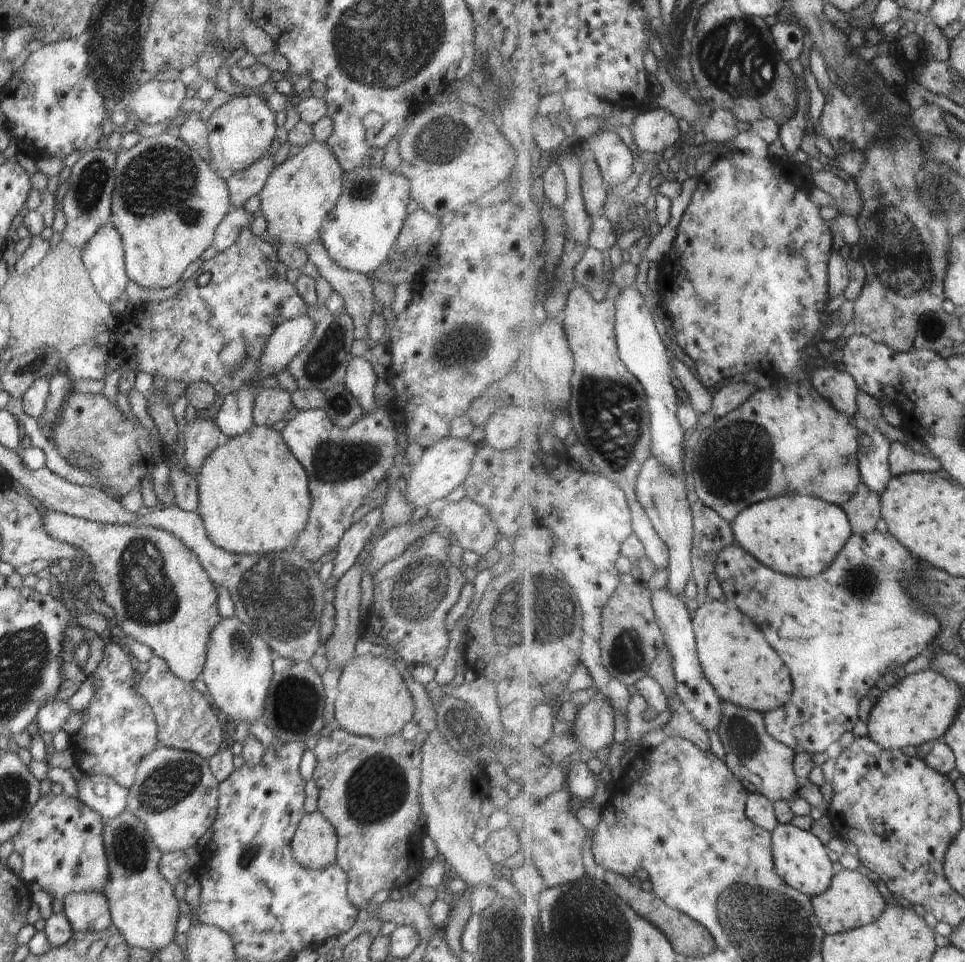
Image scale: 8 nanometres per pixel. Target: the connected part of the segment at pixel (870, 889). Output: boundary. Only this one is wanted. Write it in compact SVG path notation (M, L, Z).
M848 868L837 873L828 892L813 897L813 904L822 928L831 935L856 930L878 922L890 905L886 903L876 882L871 880L868 875Z

